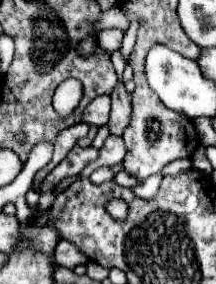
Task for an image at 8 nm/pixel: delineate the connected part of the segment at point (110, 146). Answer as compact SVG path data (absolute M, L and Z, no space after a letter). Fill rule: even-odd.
M109 135L103 143L103 147L99 149L99 157L89 163L85 169L83 169L83 177L89 177L91 171L89 169L99 169L99 167L113 167L113 165L119 165L123 163L123 157L125 157L125 143L121 137L117 135Z

